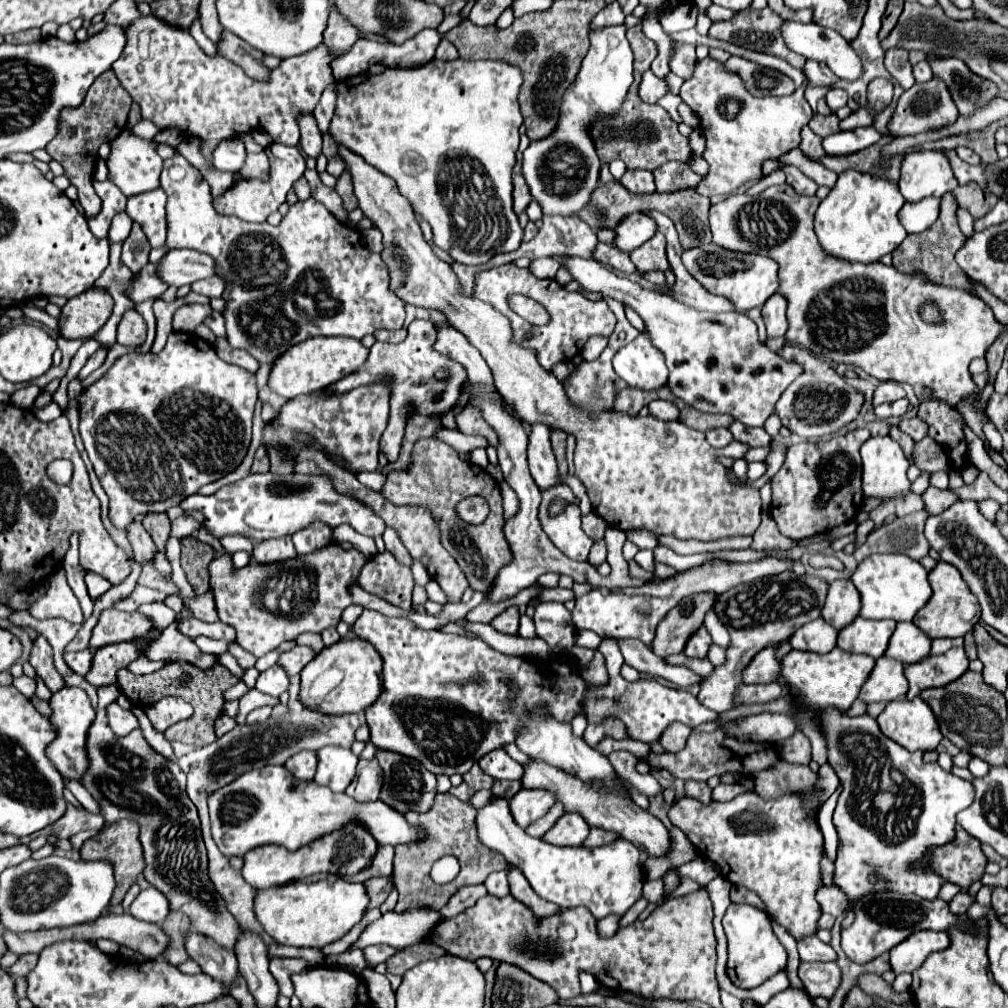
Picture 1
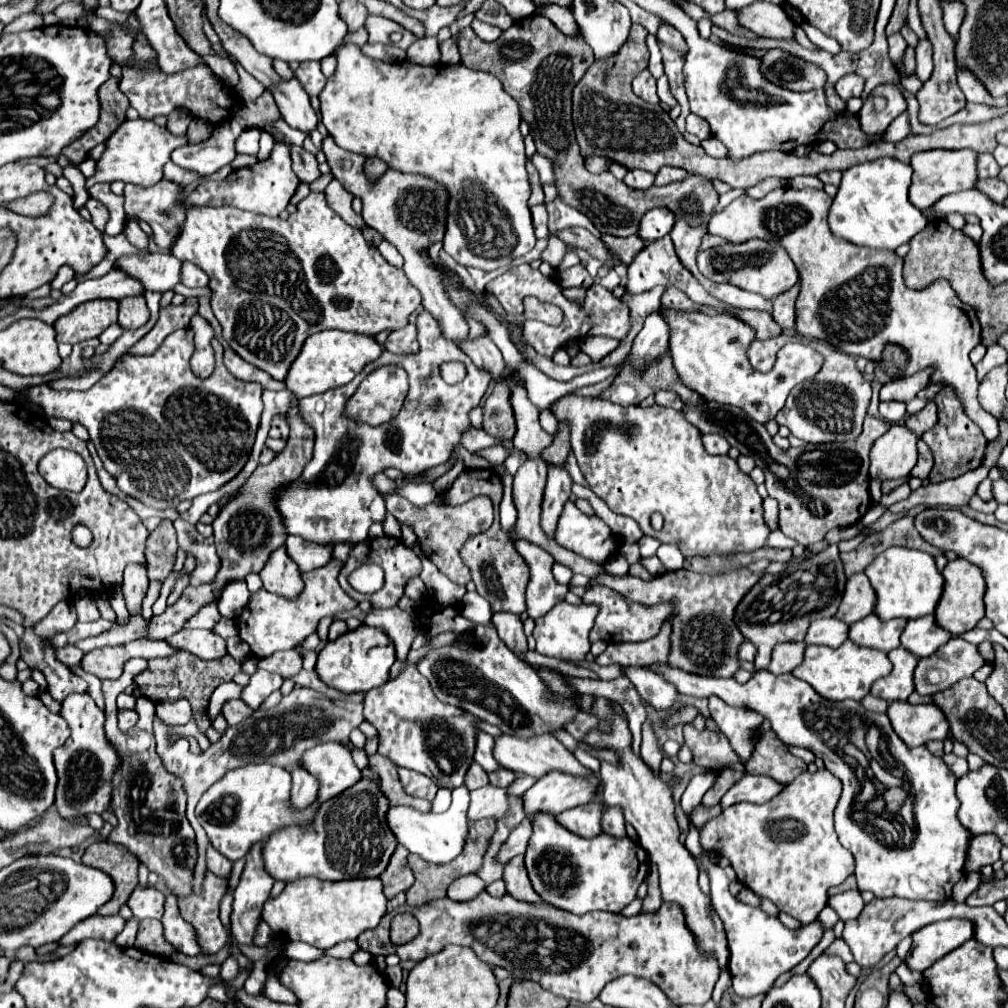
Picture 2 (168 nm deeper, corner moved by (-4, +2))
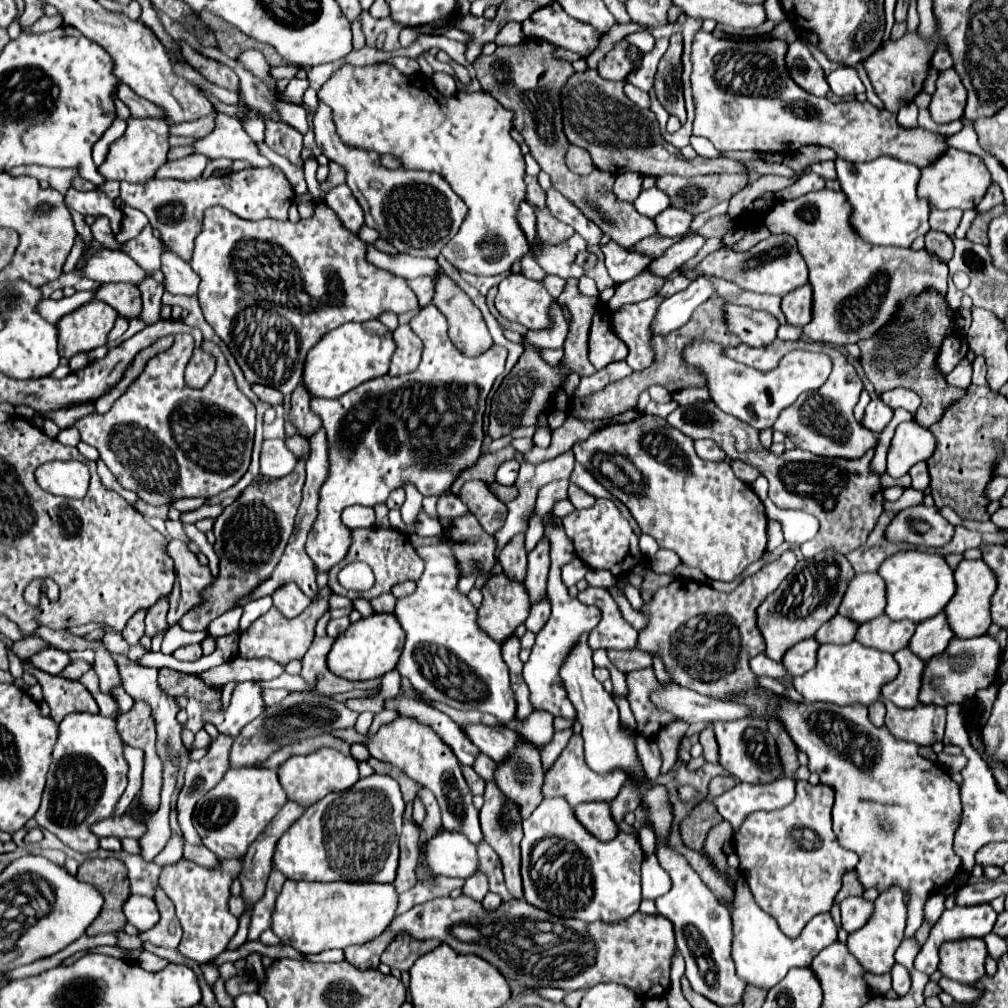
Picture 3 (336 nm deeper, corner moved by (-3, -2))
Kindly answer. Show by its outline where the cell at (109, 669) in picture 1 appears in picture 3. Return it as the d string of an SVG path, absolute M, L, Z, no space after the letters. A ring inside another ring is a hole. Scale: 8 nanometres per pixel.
M74 660L74 662L70 662L68 668L66 668L64 672L60 672L58 676L68 678L68 680L80 680L80 676L82 676L84 672L88 672L88 670L90 670L90 664L88 664L88 662L84 662L84 660Z

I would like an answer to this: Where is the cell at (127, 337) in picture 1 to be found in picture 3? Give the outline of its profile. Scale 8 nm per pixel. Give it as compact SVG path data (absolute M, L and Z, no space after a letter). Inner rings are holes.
M124 282L100 284L96 290L96 298L110 304L120 316L128 320L140 316L142 312L142 298L136 284L124 284Z

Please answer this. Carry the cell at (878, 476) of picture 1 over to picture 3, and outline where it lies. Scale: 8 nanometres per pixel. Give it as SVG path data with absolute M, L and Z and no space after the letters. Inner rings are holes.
M916 420L898 424L888 450L888 474L892 478L904 476L914 464L928 460L934 448L936 438L928 428Z

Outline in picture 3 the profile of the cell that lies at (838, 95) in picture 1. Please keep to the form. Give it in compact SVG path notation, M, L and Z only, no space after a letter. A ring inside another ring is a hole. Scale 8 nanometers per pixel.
M838 68L832 74L828 74L828 84L836 96L856 96L864 92L864 84L858 78L858 72L854 68Z

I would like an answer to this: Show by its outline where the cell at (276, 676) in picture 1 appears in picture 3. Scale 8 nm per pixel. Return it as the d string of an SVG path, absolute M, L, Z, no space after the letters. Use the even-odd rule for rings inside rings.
M242 682L234 688L230 704L226 710L204 710L202 722L214 724L220 734L226 734L230 738L236 738L242 728L252 722L260 712L264 710L262 700L262 688L258 682Z

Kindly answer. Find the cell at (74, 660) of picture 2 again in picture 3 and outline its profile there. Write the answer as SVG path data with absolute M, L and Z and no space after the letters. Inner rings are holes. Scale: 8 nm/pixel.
M44 648L44 650L36 652L34 656L30 656L28 664L32 668L38 668L38 670L48 672L48 674L60 674L70 664L70 658L68 658L68 654L64 650Z

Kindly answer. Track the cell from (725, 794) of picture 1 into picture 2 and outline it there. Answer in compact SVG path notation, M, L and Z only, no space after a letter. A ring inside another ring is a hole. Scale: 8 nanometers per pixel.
M745 774L737 784L733 784L725 796L721 798L721 808L727 808L735 802L755 802L755 804L763 804L767 800L771 800L775 794L779 794L783 790L783 786L775 780L771 780L769 776L753 776L753 774Z

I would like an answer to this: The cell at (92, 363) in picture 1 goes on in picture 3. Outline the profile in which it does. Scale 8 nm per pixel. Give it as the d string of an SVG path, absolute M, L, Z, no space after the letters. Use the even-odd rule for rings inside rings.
M118 316L118 320L116 320L114 328L112 328L112 330L110 330L110 334L108 334L108 340L110 340L110 342L118 340L126 330L128 330L128 320L126 320L124 316Z

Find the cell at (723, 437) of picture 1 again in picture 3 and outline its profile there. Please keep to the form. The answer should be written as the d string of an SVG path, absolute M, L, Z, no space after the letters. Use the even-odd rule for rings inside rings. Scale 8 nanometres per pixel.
M696 440L694 442L694 448L698 452L700 458L704 460L714 460L714 462L720 462L726 458L726 454L718 448L718 444L714 440Z

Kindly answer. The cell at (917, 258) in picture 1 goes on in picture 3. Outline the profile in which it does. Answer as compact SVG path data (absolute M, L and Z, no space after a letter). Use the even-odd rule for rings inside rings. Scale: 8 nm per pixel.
M930 230L926 234L926 250L938 254L944 262L948 262L952 258L952 252L954 252L954 244L950 240L950 236L946 236L944 232L936 232L936 230Z

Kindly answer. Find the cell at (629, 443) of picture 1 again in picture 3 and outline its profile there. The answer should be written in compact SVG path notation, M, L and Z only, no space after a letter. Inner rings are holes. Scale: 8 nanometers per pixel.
M644 414L644 416L640 416L638 420L628 422L628 424L612 424L612 426L606 426L606 428L594 432L586 442L576 444L572 452L574 452L576 460L578 460L586 470L590 470L592 476L594 476L604 488L608 488L610 494L614 494L624 506L628 506L628 510L632 512L632 516L636 518L636 522L638 522L638 526L640 526L640 530L642 530L644 534L650 534L650 536L660 544L660 548L674 550L686 566L696 566L696 568L700 568L710 580L732 582L732 580L736 580L736 578L748 568L748 564L752 564L754 560L758 560L758 558L764 554L764 550L766 550L766 526L768 526L768 518L766 518L766 510L764 510L764 504L760 502L760 498L752 492L752 488L750 488L748 484L744 484L742 480L738 480L738 478L734 476L730 464L726 464L726 462L706 462L706 460L702 460L702 458L696 454L696 450L694 450L694 440L688 438L688 436L684 436L680 430L672 428L670 424L666 424L664 418Z

